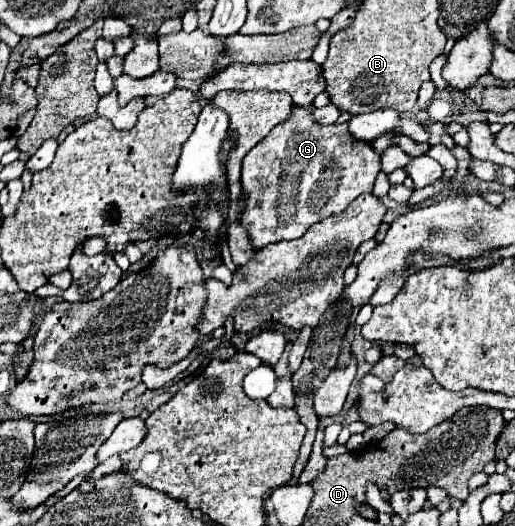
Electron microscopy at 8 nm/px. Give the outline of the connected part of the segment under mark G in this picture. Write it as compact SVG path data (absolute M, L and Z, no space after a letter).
M293 105L289 119L271 129L271 133L243 157L241 185L247 191L247 207L241 225L249 231L255 249L263 249L265 245L277 243L281 239L297 239L305 235L305 231L317 221L333 213L341 213L359 195L373 191L375 177L381 171L381 153L369 147L371 143L355 139L347 131L347 121L333 125L323 125L315 121L313 109L313 105Z

